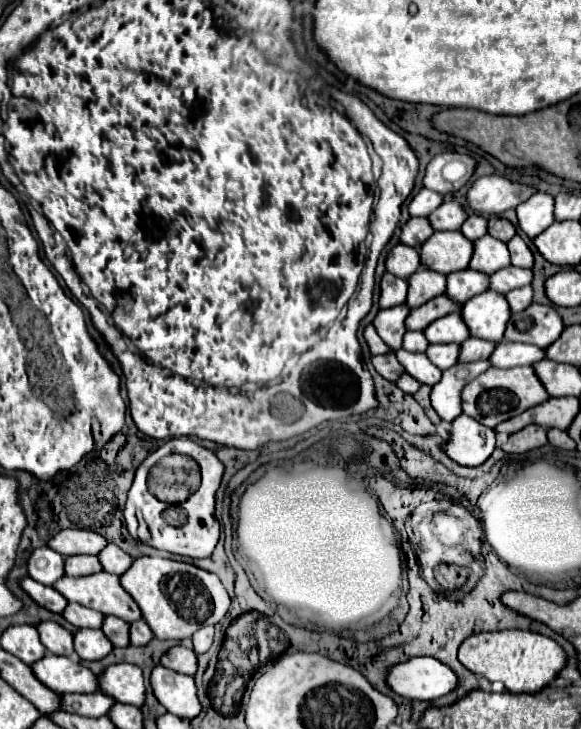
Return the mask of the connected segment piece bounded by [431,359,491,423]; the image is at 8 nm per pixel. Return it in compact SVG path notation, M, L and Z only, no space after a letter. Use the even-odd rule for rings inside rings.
M483 359L483 361L473 361L473 363L459 363L443 371L441 381L435 383L431 391L431 405L443 421L451 423L455 417L463 413L461 409L463 387L475 377L479 377L483 371L487 371L489 367L491 367L489 359Z

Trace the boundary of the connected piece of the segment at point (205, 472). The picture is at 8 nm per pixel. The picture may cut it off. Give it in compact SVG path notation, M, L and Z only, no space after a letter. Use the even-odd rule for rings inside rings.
M187 437L167 441L163 447L153 451L139 465L139 469L135 473L135 481L133 481L131 489L129 489L127 505L125 505L125 511L123 511L129 533L135 537L135 533L137 533L137 511L141 511L141 515L147 521L149 531L151 531L151 543L149 543L151 547L163 549L163 551L169 551L169 553L175 553L175 555L185 555L185 557L209 557L213 553L213 549L215 549L215 545L219 541L219 533L221 533L221 525L219 525L219 521L215 517L215 493L217 493L217 489L221 485L223 473L225 473L225 465L221 463L221 459L213 451L201 447L197 441L187 439ZM169 453L181 453L181 455L193 457L201 465L201 475L203 475L203 481L201 481L201 487L197 489L197 493L193 493L189 497L189 501L179 503L179 505L169 505L169 503L163 503L163 501L155 499L149 493L149 487L147 487L149 467L153 467L161 457L165 457Z

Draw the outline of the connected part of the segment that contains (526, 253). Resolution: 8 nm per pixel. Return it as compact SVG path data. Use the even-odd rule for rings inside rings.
M515 235L509 243L507 243L509 251L511 251L511 265L515 267L533 267L533 251L529 249L529 245L523 241L521 235Z

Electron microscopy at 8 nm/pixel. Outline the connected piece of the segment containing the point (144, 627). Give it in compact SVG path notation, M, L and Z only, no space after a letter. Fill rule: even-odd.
M143 619L131 623L131 645L147 645L151 639L153 639L153 631Z

